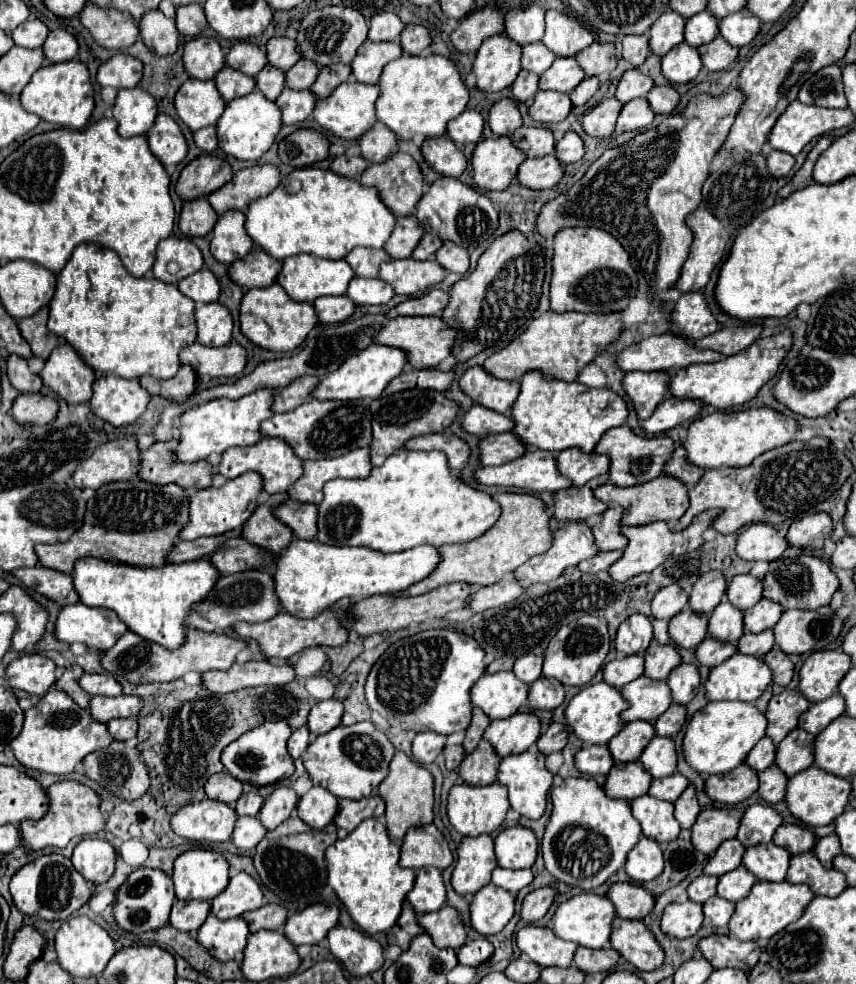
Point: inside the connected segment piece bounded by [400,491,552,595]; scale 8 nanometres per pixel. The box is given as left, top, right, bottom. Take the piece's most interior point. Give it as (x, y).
(523, 530)

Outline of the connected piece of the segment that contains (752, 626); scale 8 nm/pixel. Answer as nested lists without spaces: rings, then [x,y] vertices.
[[[760,599],[752,609],[744,611],[744,631],[748,633],[760,633],[776,625],[780,619],[782,609],[774,601]]]

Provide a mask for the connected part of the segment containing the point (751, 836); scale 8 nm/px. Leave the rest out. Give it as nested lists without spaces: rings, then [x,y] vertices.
[[[750,805],[742,819],[736,839],[744,847],[752,845],[766,845],[772,841],[774,831],[782,825],[782,817],[770,805]]]

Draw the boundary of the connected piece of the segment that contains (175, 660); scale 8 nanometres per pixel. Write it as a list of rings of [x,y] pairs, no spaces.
[[[192,629],[188,631],[188,641],[184,643],[184,647],[170,651],[170,649],[164,649],[162,645],[156,645],[154,641],[148,641],[132,631],[126,631],[112,649],[104,651],[102,667],[114,677],[120,677],[120,679],[126,677],[130,683],[136,683],[136,685],[138,683],[164,683],[164,681],[180,679],[188,671],[198,671],[198,673],[206,673],[214,669],[226,671],[234,665],[236,655],[242,649],[246,649],[246,641],[230,637],[226,633],[206,633],[206,631]]]

